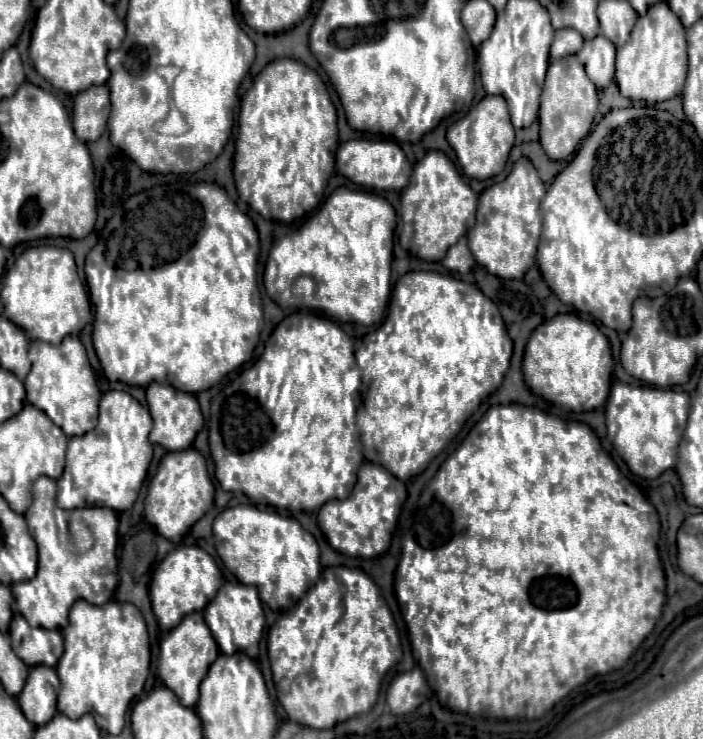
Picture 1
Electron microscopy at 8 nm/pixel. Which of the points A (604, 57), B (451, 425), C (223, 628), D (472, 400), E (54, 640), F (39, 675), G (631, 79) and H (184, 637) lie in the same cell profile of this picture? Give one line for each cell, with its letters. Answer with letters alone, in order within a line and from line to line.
A
B D
C
E
F
G
H

